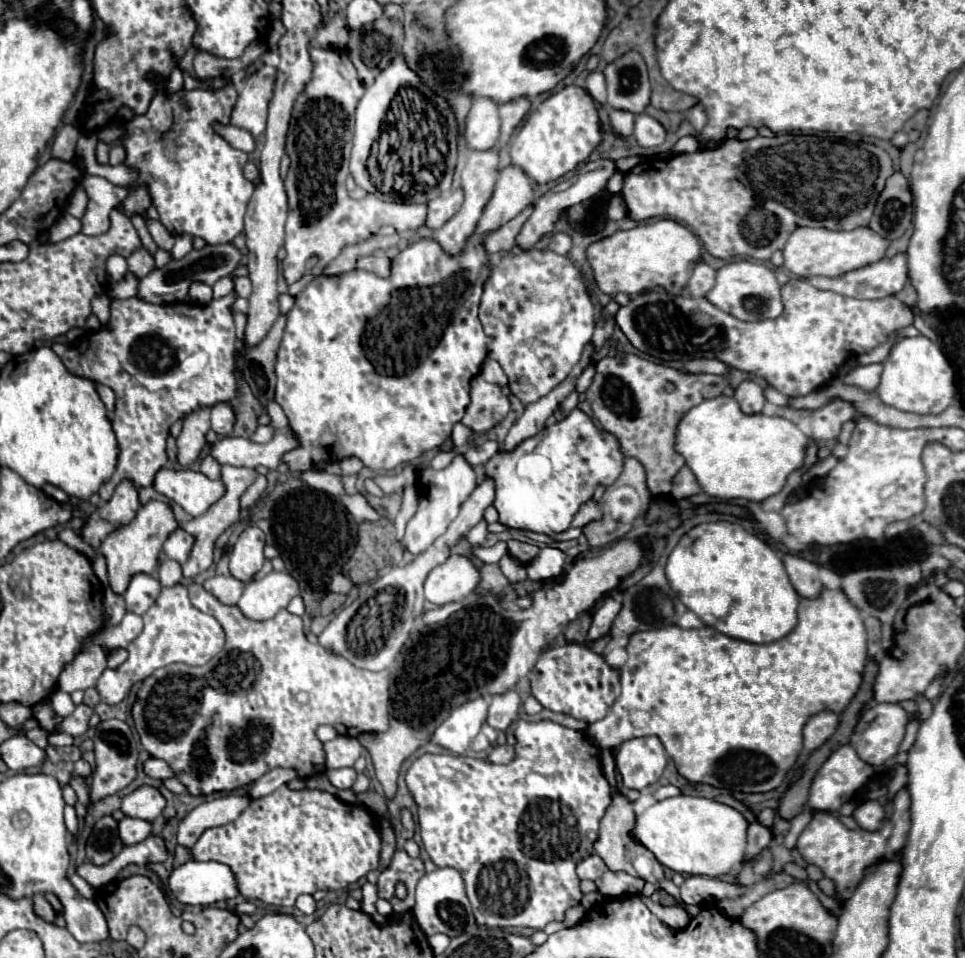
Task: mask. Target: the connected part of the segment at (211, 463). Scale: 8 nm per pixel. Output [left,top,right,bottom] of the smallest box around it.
[201,456,221,480]

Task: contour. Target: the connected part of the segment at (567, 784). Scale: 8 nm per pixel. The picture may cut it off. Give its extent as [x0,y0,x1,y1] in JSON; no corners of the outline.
[407,720,611,930]

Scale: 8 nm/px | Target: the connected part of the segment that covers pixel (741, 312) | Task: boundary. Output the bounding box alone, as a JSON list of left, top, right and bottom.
[707,260,783,322]

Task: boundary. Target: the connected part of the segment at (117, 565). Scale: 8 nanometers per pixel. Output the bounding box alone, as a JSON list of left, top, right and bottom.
[97,500,177,594]

